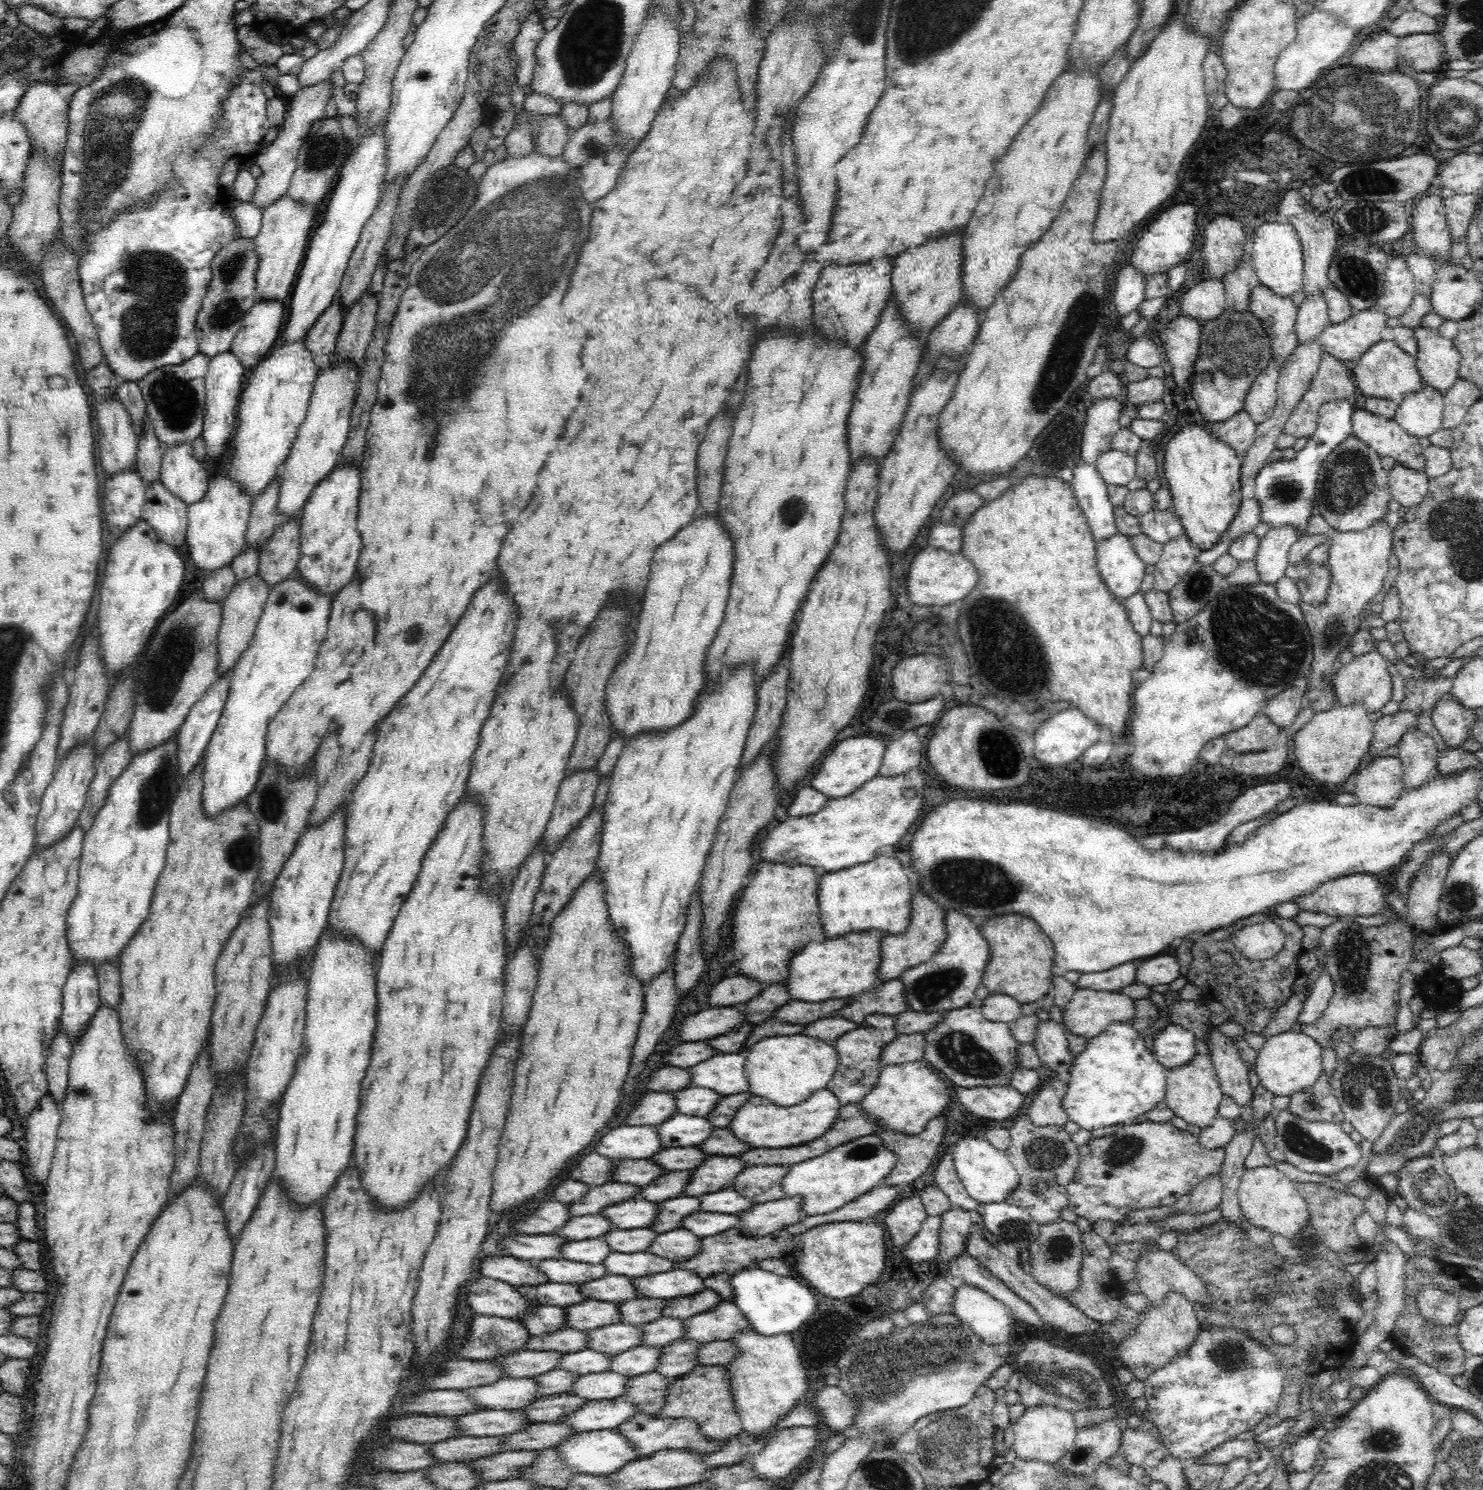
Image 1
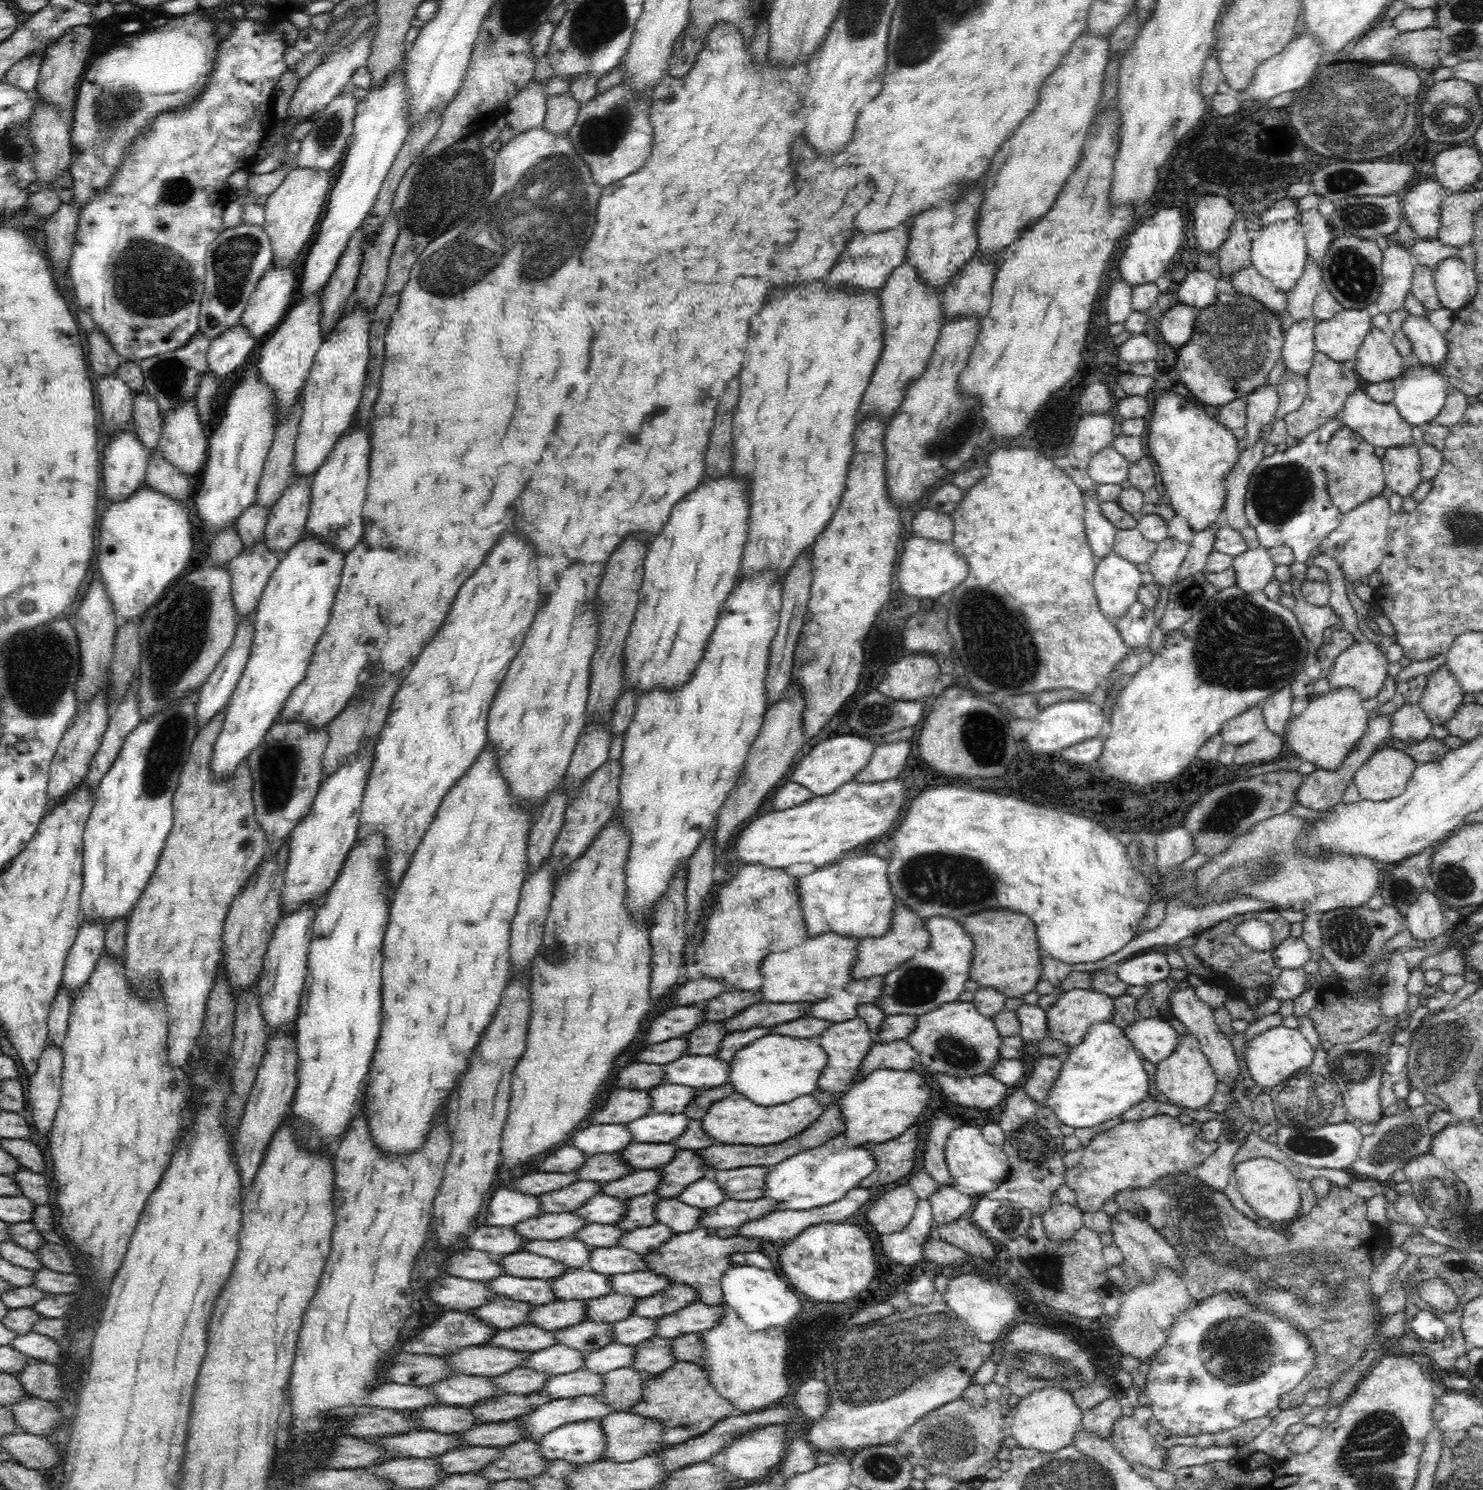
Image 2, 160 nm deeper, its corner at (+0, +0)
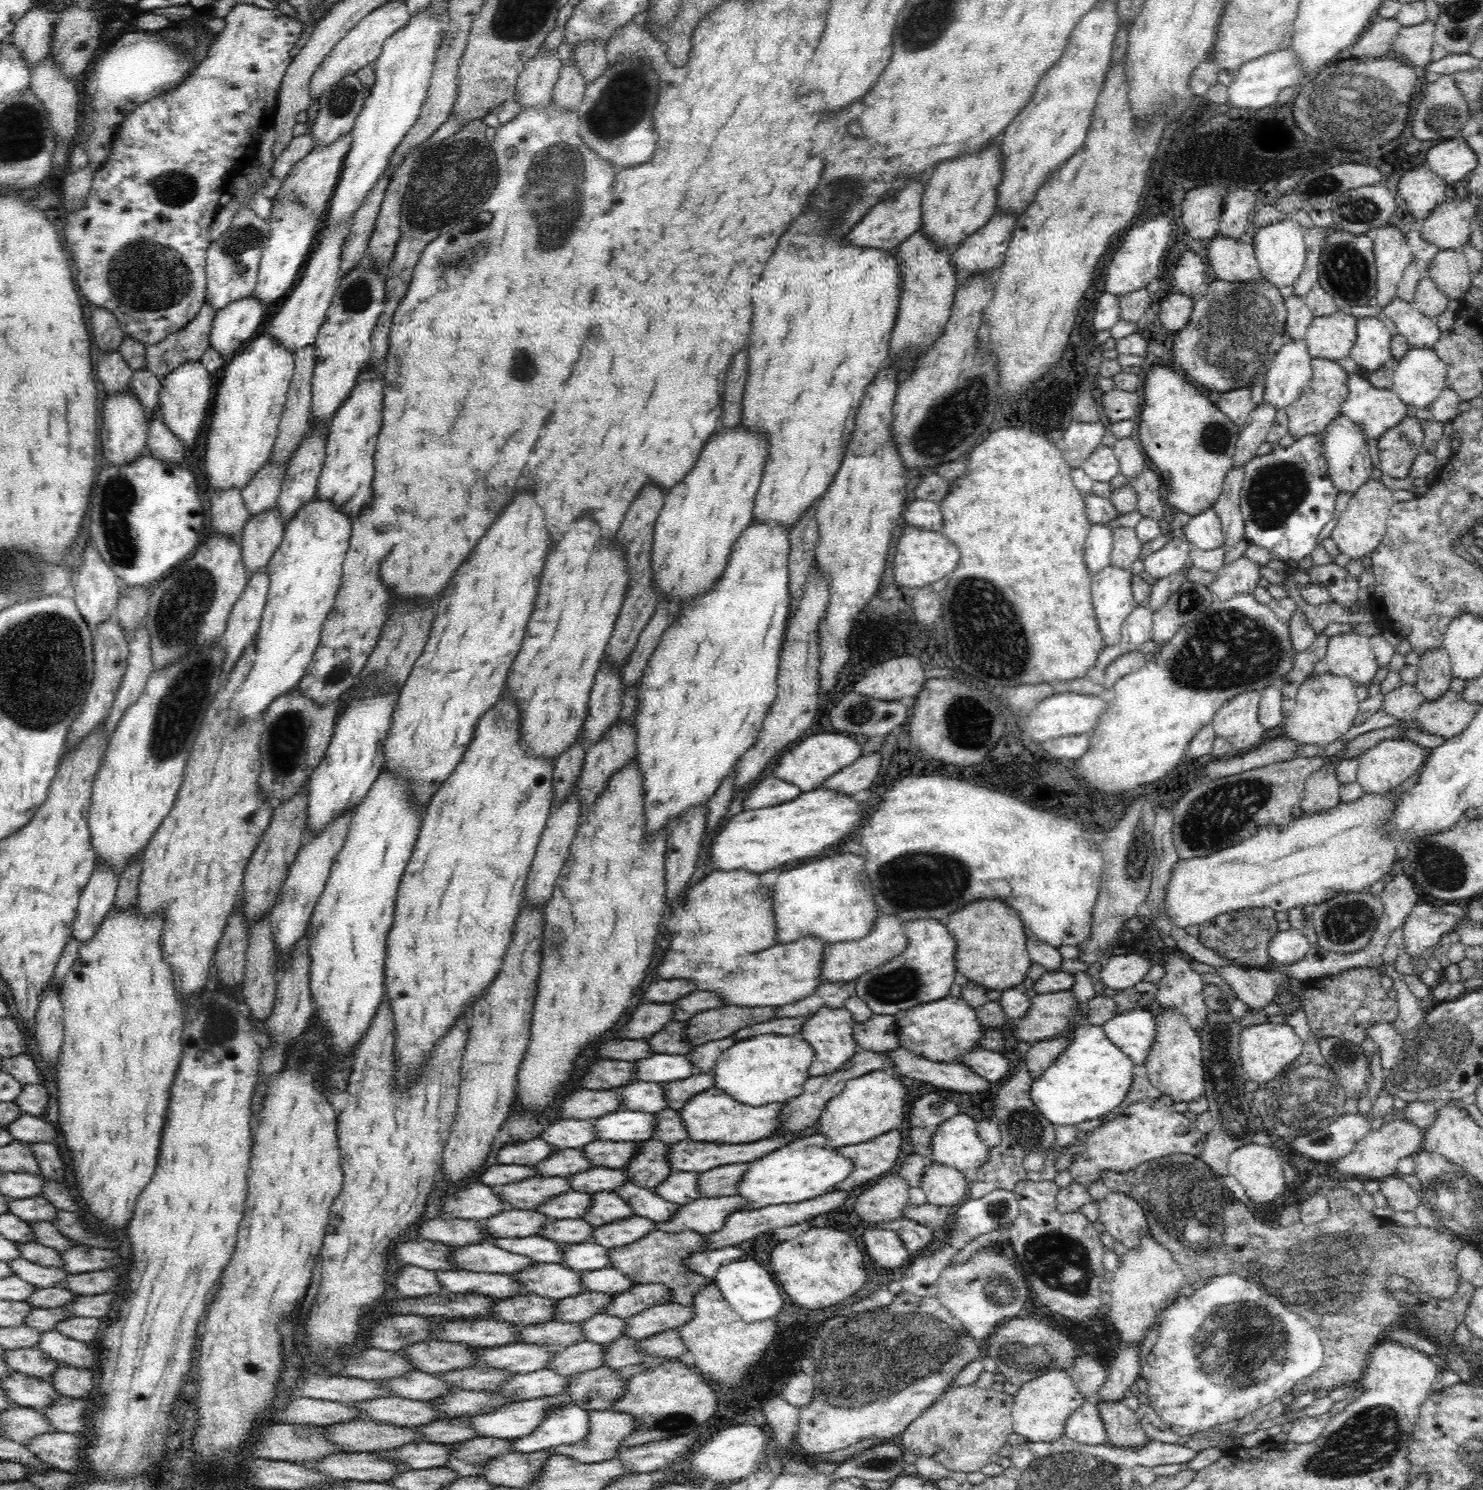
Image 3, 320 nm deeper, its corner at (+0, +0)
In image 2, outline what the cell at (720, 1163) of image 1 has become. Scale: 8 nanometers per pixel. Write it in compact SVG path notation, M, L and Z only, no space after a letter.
M678 1149L672 1160L657 1168L661 1176L655 1193L662 1197L678 1197L688 1185L696 1180L714 1175L713 1168L707 1168L701 1156L693 1150Z

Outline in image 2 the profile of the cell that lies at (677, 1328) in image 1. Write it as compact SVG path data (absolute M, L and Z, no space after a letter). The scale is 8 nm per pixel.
M637 1315L628 1316L622 1322L612 1324L612 1335L614 1343L630 1347L656 1337L656 1320Z

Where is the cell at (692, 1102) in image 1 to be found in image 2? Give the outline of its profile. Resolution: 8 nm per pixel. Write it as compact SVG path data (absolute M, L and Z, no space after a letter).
M662 1083L647 1093L652 1099L652 1110L654 1113L678 1114L696 1098L698 1089L681 1084Z

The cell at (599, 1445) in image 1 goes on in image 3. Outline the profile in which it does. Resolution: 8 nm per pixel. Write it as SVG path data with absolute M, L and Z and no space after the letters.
M568 1403L550 1411L528 1436L512 1439L512 1447L517 1452L530 1454L558 1446L576 1446L586 1440L588 1423L588 1411Z

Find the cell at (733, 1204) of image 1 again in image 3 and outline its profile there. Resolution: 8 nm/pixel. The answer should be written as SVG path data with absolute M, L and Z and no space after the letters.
M674 1171L653 1191L668 1202L683 1205L700 1197L697 1180L698 1172Z

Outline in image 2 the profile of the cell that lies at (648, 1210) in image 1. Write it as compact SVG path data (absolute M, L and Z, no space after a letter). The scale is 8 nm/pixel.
M598 1193L587 1200L580 1208L573 1210L576 1216L581 1216L588 1223L614 1224L624 1215L627 1206L620 1198L614 1198L604 1193Z

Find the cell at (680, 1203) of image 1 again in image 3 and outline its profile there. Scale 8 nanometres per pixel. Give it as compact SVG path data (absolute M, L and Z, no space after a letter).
M595 1192L591 1194L589 1211L582 1216L592 1226L610 1224L622 1218L636 1215L630 1205L613 1192Z

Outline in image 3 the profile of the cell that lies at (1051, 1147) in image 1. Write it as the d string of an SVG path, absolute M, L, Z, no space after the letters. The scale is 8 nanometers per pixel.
M1020 1056L1016 1070L1008 1080L1002 1082L994 1098L994 1121L1001 1130L1001 1141L989 1150L989 1159L977 1168L976 1180L967 1192L968 1198L977 1199L990 1194L996 1189L1006 1189L1013 1192L1016 1183L1027 1179L1026 1168L1022 1160L1026 1154L1034 1151L1050 1150L1054 1143L1056 1126L1042 1117L1029 1097L1033 1078L1028 1071L1025 1057Z

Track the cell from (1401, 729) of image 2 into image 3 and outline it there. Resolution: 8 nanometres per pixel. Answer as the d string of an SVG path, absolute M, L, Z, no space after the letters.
M1404 681L1384 695L1383 709L1399 720L1413 721L1415 710L1425 701L1424 695L1420 694L1415 684Z

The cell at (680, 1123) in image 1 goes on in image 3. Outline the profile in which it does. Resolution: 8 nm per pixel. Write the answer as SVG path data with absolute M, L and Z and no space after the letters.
M620 1109L593 1118L591 1125L602 1140L642 1142L654 1139L655 1118L649 1112Z

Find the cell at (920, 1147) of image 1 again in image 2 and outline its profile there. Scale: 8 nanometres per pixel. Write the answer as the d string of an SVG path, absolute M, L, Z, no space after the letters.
M918 1123L909 1126L900 1136L888 1139L886 1142L868 1142L861 1145L869 1150L876 1159L876 1168L864 1178L860 1179L862 1188L884 1186L908 1176L916 1166L916 1150L920 1130Z

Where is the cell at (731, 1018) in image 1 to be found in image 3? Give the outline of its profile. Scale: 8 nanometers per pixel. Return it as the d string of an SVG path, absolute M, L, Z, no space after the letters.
M644 1001L632 1010L632 1014L628 1016L628 1022L618 1026L612 1036L621 1039L645 1040L662 1030L662 1027L670 1021L674 1021L671 1003Z

